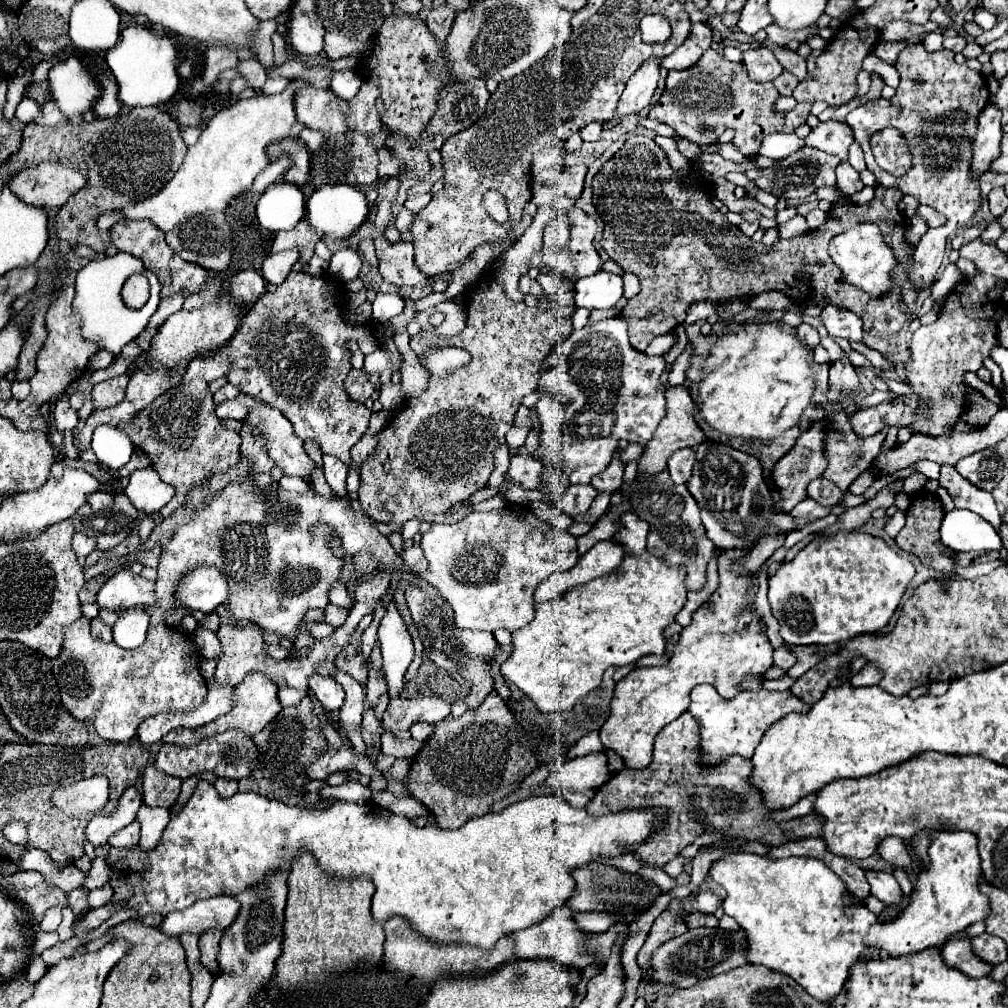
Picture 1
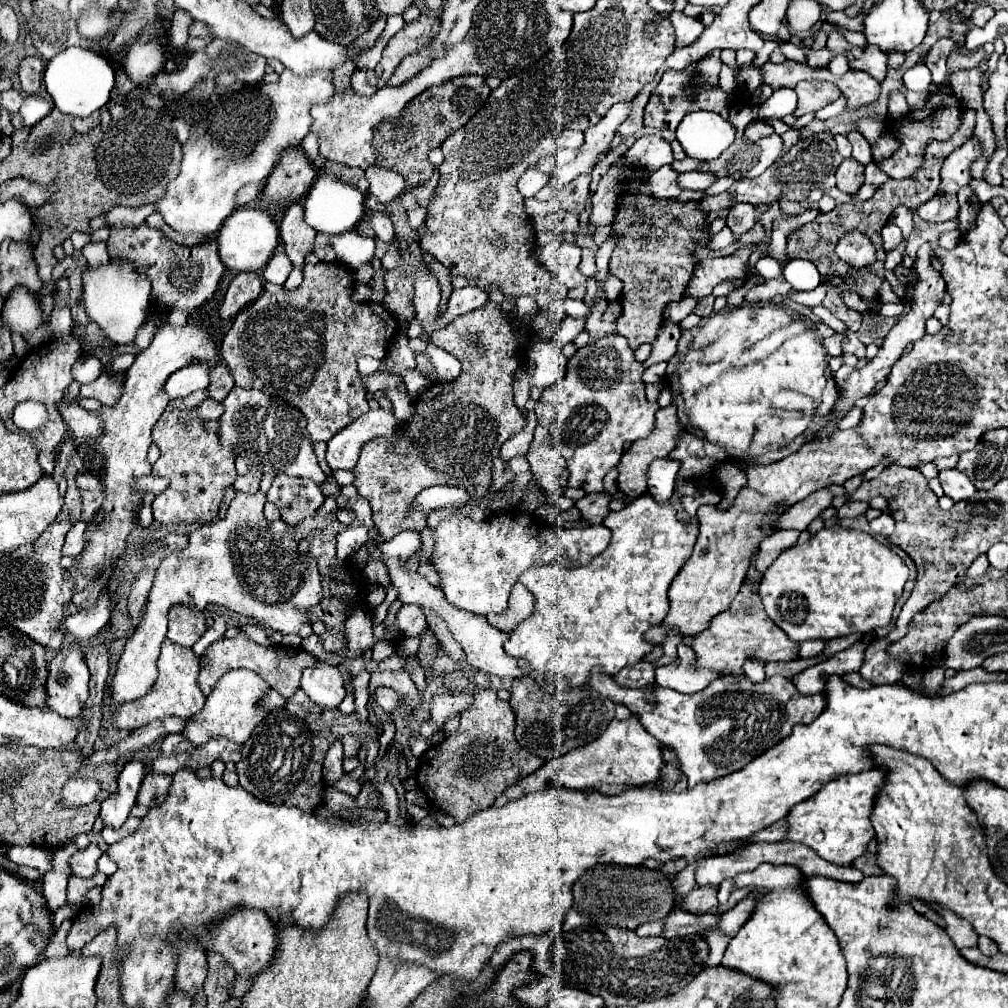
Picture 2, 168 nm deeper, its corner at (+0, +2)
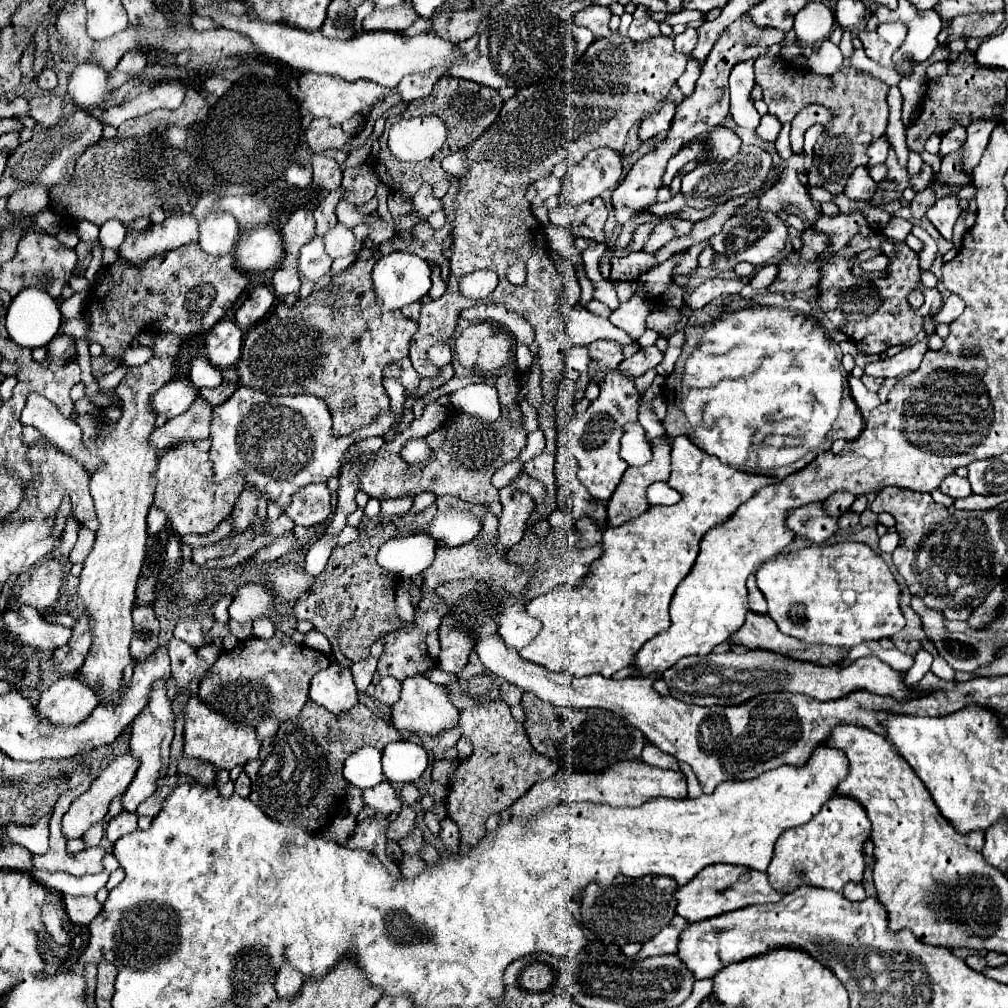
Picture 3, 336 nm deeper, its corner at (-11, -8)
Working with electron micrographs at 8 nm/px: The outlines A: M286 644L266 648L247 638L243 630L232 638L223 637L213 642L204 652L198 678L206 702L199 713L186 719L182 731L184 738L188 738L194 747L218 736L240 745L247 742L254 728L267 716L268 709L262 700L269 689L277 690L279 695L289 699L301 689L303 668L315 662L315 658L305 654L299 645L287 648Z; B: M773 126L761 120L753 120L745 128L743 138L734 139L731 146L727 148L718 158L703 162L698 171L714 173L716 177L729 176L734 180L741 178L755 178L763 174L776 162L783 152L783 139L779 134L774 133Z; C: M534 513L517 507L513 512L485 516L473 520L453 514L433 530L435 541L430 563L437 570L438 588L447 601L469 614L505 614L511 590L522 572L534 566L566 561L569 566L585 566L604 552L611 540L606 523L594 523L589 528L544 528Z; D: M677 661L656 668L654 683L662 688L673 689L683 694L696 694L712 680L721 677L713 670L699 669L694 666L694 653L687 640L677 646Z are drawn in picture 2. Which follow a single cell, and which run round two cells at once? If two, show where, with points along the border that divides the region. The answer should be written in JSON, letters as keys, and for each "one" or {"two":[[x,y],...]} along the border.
{"A":{"two":[[270,688],[255,671],[246,668],[230,669],[216,682],[206,697]]},"B":{"two":[[773,133],[757,141],[743,139]]},"C":"one","D":"one"}

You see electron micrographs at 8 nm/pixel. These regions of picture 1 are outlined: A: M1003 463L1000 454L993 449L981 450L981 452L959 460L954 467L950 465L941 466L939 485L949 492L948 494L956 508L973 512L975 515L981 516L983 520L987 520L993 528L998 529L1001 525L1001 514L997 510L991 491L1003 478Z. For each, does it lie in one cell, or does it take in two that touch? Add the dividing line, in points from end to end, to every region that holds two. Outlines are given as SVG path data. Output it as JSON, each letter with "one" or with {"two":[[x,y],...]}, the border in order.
{"A":{"two":[[954,466],[964,478],[990,492]]}}

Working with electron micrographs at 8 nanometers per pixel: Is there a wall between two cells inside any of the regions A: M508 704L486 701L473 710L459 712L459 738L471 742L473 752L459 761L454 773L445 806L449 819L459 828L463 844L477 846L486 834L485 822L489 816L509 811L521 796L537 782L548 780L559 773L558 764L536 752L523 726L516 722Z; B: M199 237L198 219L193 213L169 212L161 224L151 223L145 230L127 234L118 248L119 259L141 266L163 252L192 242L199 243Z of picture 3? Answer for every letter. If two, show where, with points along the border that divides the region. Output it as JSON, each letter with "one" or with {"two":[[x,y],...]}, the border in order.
{"A":"one","B":"one"}

